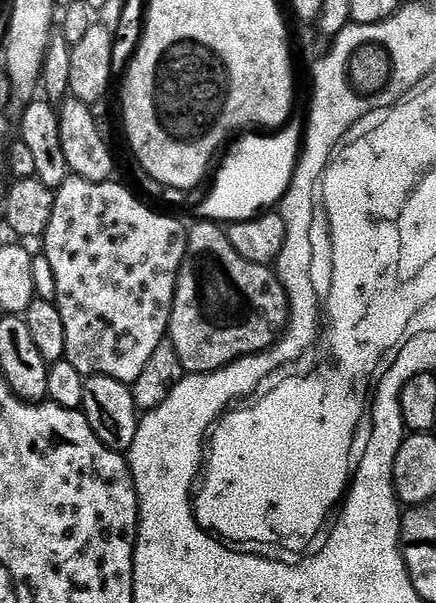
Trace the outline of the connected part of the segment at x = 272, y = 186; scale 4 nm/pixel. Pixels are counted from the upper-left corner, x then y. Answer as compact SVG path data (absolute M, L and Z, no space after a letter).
M291 122L281 130L273 134L246 134L239 144L231 143L229 145L230 153L226 157L221 157L217 165L218 177L214 180L214 185L210 188L210 193L206 196L206 201L199 206L198 212L203 221L206 222L233 222L236 220L252 220L255 216L273 209L286 195L290 189L290 181L295 179L296 169L300 159L300 149L304 144L304 128L300 123Z

